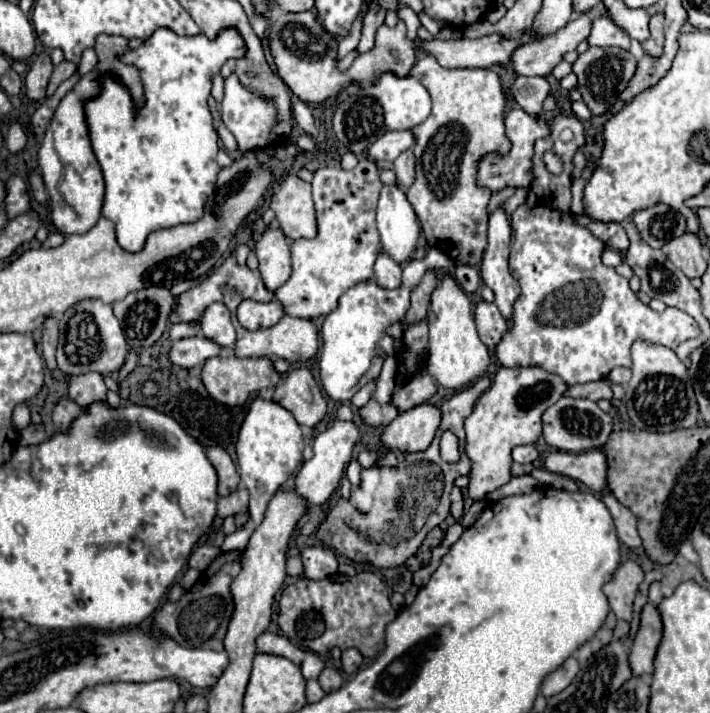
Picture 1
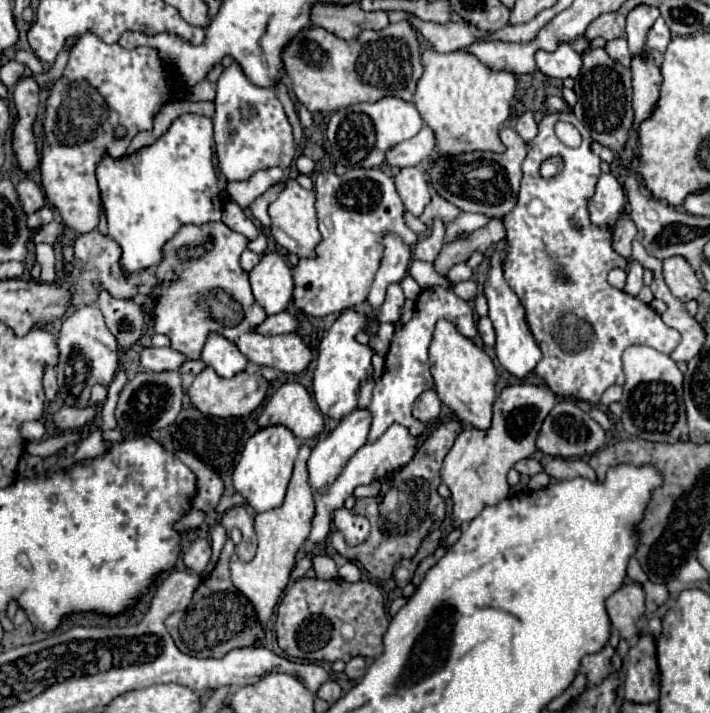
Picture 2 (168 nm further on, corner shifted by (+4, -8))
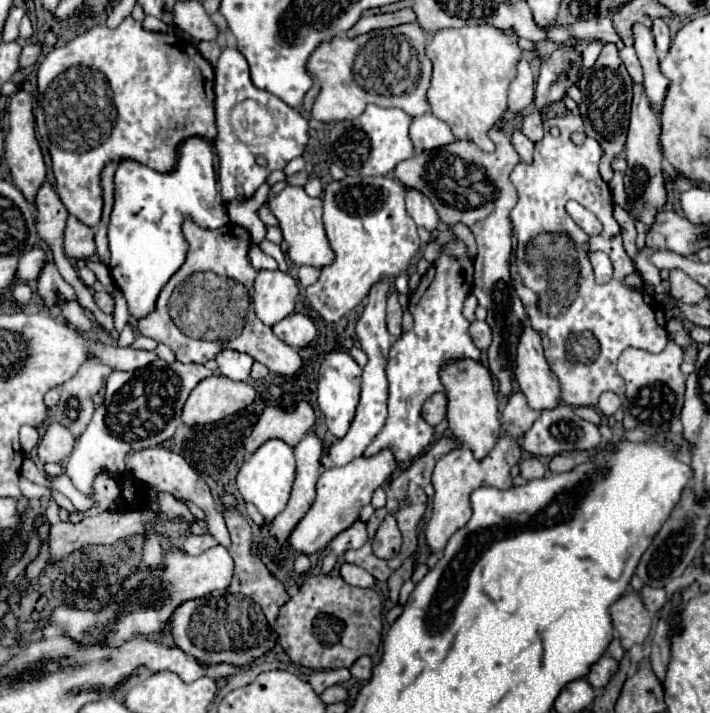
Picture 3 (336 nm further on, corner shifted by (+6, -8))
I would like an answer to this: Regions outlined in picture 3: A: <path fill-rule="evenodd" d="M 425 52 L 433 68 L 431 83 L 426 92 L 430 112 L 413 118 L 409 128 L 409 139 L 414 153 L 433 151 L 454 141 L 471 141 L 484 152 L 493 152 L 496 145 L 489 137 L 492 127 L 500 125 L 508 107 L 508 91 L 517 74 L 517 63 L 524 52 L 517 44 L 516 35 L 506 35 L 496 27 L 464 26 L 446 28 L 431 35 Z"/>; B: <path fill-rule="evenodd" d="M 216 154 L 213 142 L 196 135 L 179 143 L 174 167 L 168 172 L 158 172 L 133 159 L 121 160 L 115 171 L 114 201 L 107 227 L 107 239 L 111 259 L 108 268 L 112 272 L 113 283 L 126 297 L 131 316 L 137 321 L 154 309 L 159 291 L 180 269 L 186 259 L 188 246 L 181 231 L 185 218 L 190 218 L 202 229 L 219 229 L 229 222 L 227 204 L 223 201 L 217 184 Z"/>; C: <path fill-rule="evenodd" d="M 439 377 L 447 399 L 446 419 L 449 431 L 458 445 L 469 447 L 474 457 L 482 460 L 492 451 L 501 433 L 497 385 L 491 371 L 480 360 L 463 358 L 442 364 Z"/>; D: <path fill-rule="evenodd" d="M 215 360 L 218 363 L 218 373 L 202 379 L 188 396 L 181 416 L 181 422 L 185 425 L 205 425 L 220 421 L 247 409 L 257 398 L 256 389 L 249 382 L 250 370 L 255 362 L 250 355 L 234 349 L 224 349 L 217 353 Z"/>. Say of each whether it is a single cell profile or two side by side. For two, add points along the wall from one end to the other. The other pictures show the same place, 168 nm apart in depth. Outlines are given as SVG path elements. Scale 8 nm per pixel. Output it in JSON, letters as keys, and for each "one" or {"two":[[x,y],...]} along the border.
{"A":{"two":[[430,112],[444,122],[457,139]]},"B":"one","C":"one","D":{"two":[[218,373],[224,374],[233,380],[248,380]]}}

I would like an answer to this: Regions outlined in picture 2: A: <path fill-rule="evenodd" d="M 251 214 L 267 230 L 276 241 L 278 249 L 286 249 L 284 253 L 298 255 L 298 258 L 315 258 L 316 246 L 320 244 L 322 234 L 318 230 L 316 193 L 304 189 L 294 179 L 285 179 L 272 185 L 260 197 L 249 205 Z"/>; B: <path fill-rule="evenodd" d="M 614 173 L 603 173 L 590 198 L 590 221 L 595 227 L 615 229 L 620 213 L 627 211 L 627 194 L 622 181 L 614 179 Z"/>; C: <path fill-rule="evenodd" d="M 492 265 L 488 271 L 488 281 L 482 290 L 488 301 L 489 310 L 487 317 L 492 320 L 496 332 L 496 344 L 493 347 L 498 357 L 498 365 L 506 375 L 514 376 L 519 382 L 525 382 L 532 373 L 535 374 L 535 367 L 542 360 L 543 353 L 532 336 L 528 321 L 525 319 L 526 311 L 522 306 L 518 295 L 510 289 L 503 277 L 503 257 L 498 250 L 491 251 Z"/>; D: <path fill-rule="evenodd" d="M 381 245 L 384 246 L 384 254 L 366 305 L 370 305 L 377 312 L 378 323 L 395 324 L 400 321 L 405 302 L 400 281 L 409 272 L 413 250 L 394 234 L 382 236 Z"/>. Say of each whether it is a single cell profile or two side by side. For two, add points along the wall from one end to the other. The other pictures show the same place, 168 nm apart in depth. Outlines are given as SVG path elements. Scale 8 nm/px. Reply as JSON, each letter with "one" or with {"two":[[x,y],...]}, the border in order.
{"A":{"two":[[285,180],[284,187],[266,209],[270,220],[268,229]]},"B":"one","C":"one","D":{"two":[[399,284],[394,282],[386,288],[383,302],[377,311]]}}

